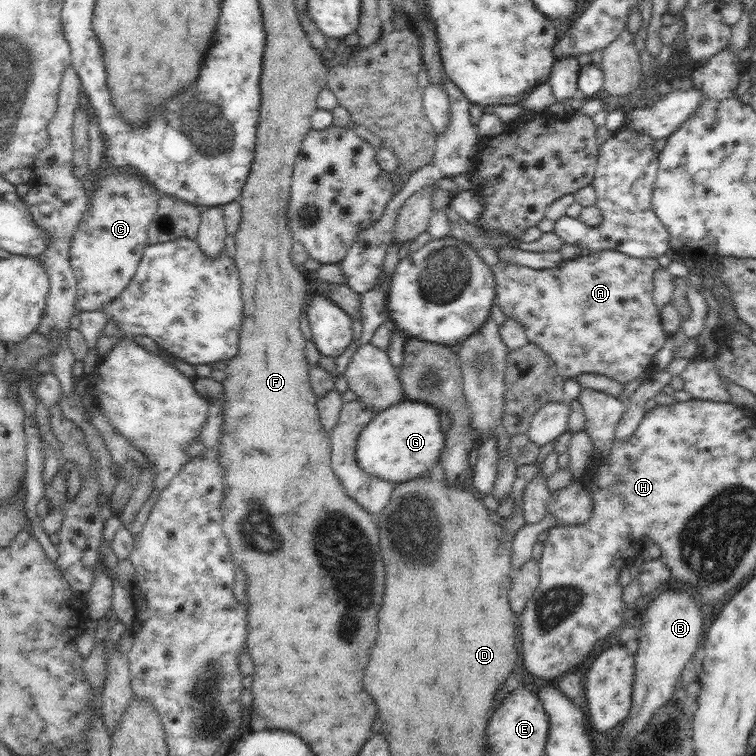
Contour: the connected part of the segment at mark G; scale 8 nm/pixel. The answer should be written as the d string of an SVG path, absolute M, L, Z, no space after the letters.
M405 397L398 404L393 404L382 412L375 414L370 422L359 434L355 457L360 468L371 476L377 476L382 480L388 480L396 484L406 482L414 477L423 474L432 474L434 465L440 466L439 456L442 447L445 446L445 434L440 428L440 412L436 407L419 400L412 400Z

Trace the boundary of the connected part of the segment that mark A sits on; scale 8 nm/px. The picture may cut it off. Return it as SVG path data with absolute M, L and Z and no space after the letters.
M601 250L600 252L581 252L576 258L564 260L553 269L536 270L528 266L500 261L491 266L491 271L496 281L496 304L500 306L500 310L502 310L504 315L517 318L525 326L529 342L540 346L544 352L547 352L551 356L551 359L556 363L557 372L560 377L567 379L580 376L582 373L603 374L617 380L620 384L626 385L638 377L646 379L651 374L652 358L657 356L658 351L664 346L664 342L670 336L664 330L658 307L656 307L654 300L652 300L654 290L653 276L654 271L658 267L660 266L656 258L636 258L617 250Z

